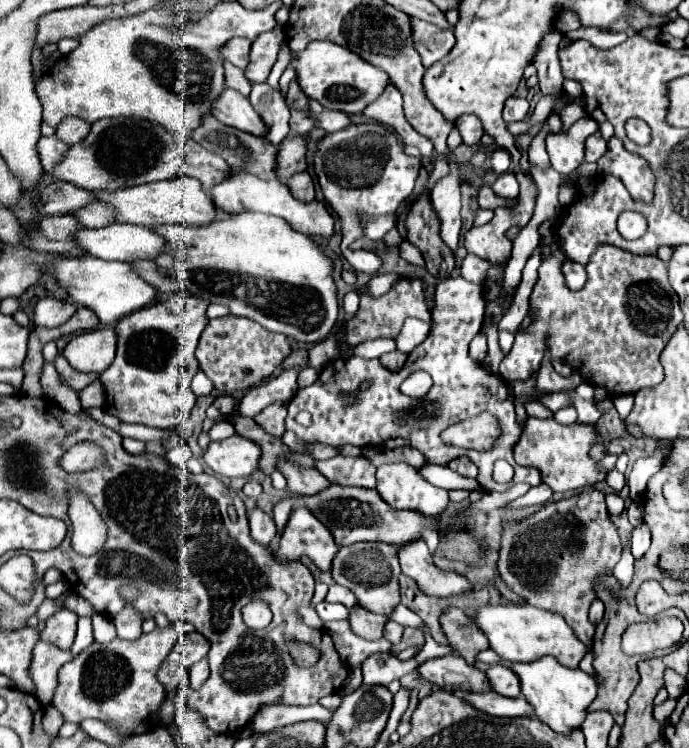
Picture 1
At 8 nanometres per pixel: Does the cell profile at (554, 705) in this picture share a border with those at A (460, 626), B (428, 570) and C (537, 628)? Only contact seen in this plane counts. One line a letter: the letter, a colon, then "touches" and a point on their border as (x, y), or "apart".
A: touches (479, 651)
B: apart
C: touches (534, 660)

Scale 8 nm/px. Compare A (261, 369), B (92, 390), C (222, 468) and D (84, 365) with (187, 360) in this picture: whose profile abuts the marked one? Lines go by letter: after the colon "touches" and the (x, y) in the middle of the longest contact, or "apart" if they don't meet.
A: touches (198, 344)
B: touches (104, 391)
C: apart
D: touches (115, 349)

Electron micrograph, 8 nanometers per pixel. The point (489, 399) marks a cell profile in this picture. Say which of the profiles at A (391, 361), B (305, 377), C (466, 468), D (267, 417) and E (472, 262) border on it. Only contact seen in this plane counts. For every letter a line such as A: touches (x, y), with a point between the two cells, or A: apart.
A: touches (389, 369)
B: touches (311, 383)
C: touches (459, 456)
D: touches (286, 415)
E: touches (471, 282)

